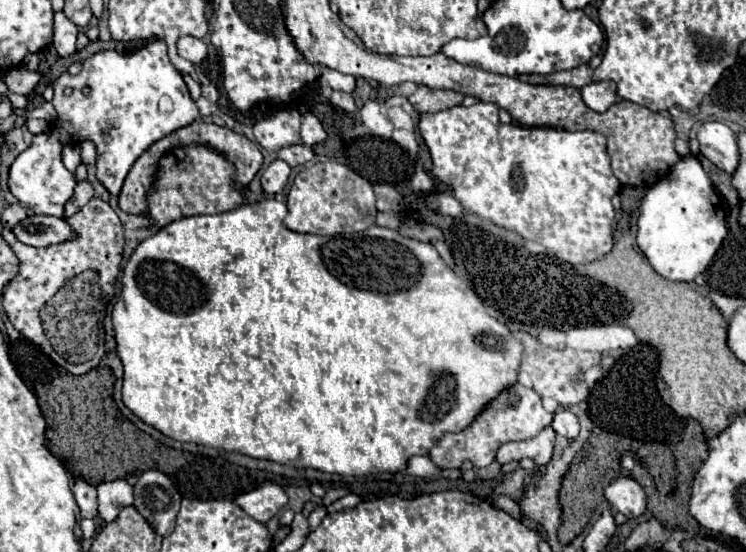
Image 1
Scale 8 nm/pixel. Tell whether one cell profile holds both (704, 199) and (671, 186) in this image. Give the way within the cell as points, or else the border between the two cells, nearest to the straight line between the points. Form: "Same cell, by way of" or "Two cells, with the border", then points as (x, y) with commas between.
Same cell, by way of (688, 193)

